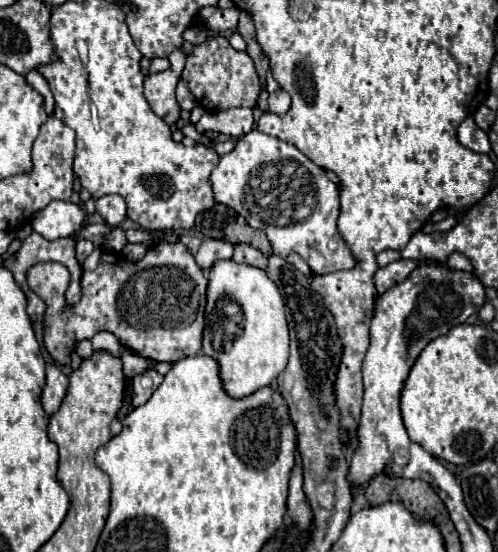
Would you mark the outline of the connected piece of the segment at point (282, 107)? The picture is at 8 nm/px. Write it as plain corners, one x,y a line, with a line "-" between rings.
282,88
276,90
276,92
272,92
270,98
268,98
268,112
282,116
288,110
290,110
290,96
288,96
288,92
284,92

